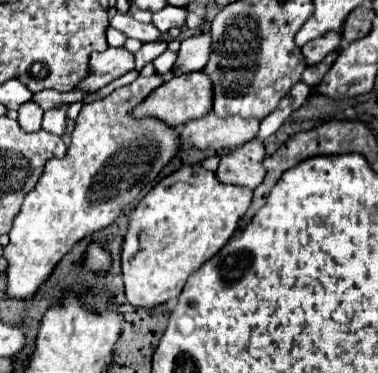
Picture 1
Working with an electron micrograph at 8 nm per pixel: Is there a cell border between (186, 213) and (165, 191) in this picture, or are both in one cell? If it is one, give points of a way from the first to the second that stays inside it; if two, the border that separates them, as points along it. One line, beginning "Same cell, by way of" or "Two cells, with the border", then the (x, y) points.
Same cell, by way of (173, 215)

